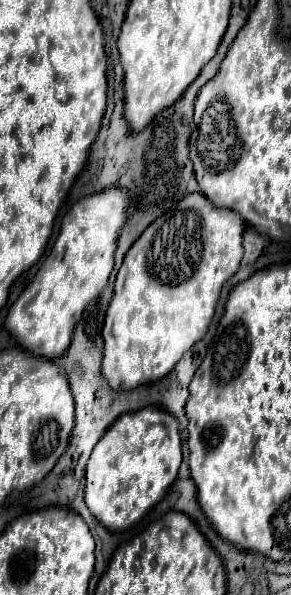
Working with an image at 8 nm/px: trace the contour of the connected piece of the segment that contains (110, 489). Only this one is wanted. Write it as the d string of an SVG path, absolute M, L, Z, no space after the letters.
M157 406L127 412L103 434L93 448L85 474L85 504L111 532L123 532L139 522L177 478L181 464L181 436L177 418Z

